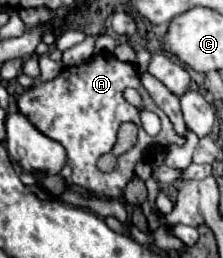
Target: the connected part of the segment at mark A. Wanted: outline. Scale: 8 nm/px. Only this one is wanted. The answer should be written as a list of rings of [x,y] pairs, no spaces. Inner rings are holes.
[[[93,55],[91,59],[83,61],[81,65],[75,67],[63,67],[63,71],[53,79],[47,81],[45,85],[35,85],[27,93],[19,97],[19,111],[45,135],[51,139],[59,141],[65,147],[67,153],[67,165],[73,169],[71,183],[85,189],[93,197],[105,197],[105,199],[121,199],[125,193],[127,183],[131,183],[135,175],[135,167],[139,161],[151,161],[153,159],[153,149],[157,147],[169,147],[169,145],[185,145],[185,137],[179,133],[173,133],[173,123],[169,117],[157,109],[149,93],[143,89],[139,81],[139,73],[131,63],[119,61],[115,55]],[[127,87],[133,87],[141,95],[141,109],[149,109],[159,115],[161,119],[161,131],[151,137],[145,133],[141,125],[141,109],[131,105],[125,97],[123,91]],[[123,121],[133,121],[139,127],[139,139],[129,149],[117,159],[117,169],[103,173],[97,167],[97,161],[103,153],[109,153],[111,147],[115,145],[117,129]]]

